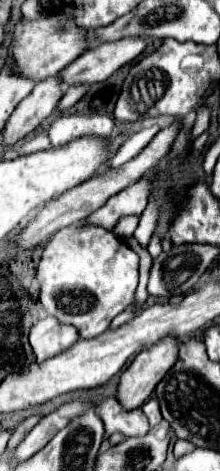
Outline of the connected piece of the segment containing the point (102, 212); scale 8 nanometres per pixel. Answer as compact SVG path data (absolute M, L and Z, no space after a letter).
M142 179L134 185L128 185L114 197L110 197L100 209L96 209L88 221L92 225L100 225L108 231L116 227L118 217L128 217L128 215L142 215L146 203L148 203L148 181Z

